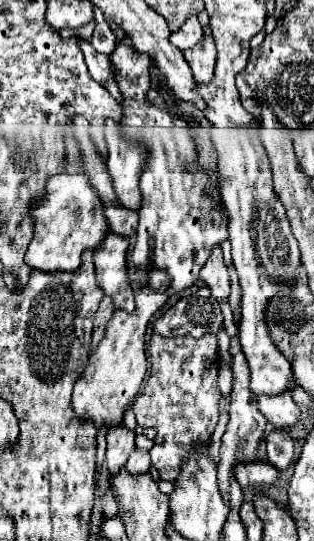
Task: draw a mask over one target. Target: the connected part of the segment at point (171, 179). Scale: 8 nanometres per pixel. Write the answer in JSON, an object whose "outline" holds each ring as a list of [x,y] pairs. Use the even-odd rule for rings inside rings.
{"outline":[[[118,45],[110,53],[110,61],[118,71],[118,87],[124,95],[122,125],[146,125],[124,129],[126,137],[140,141],[148,149],[148,161],[140,177],[142,205],[138,211],[140,223],[136,231],[136,245],[132,249],[132,263],[138,273],[166,269],[170,273],[166,295],[174,295],[188,289],[198,279],[198,273],[204,267],[212,247],[228,239],[228,213],[226,209],[214,209],[214,185],[210,177],[204,173],[190,173],[190,165],[196,163],[198,155],[192,135],[186,129],[188,123],[148,105],[144,99],[146,91],[150,89],[150,57],[136,53],[128,45]],[[150,241],[154,241],[154,247],[150,247]]]}

